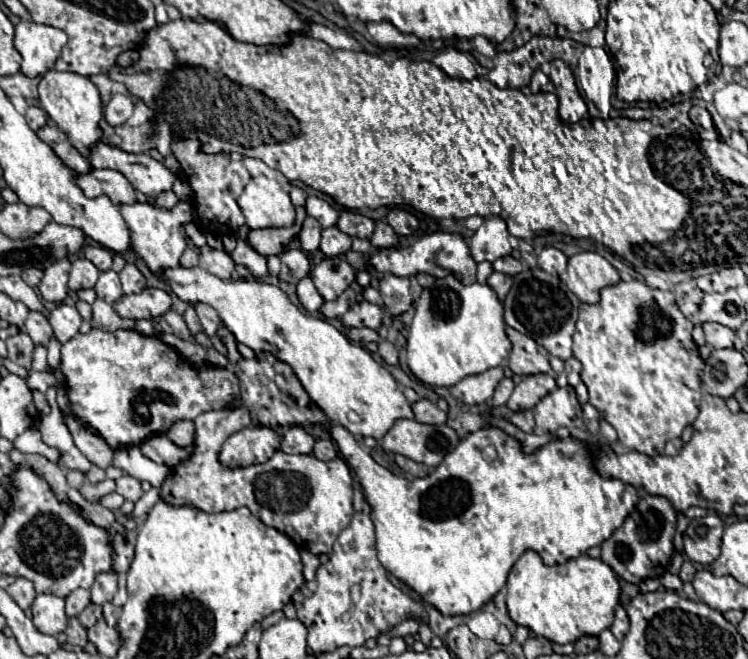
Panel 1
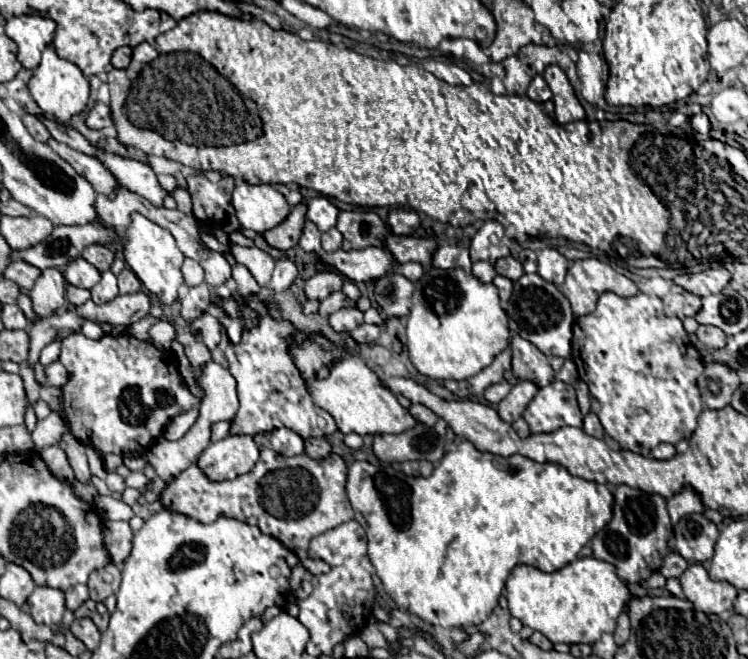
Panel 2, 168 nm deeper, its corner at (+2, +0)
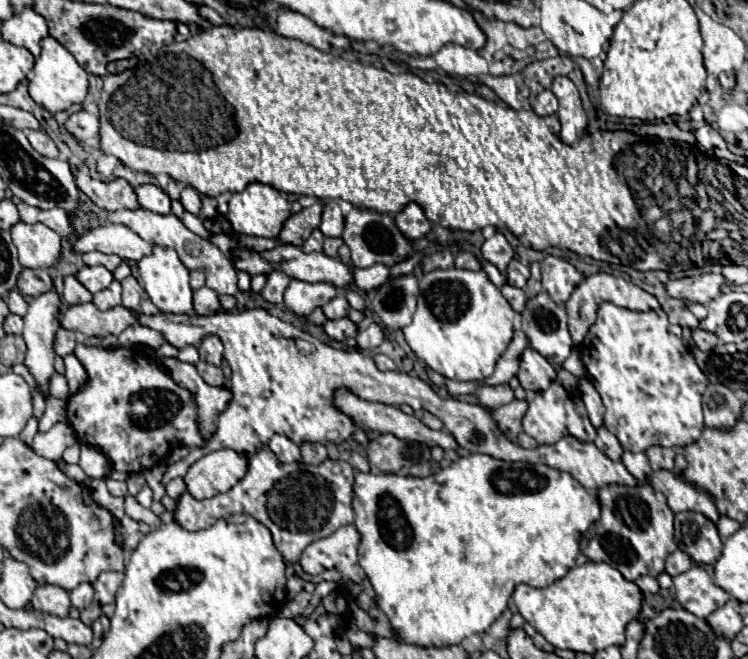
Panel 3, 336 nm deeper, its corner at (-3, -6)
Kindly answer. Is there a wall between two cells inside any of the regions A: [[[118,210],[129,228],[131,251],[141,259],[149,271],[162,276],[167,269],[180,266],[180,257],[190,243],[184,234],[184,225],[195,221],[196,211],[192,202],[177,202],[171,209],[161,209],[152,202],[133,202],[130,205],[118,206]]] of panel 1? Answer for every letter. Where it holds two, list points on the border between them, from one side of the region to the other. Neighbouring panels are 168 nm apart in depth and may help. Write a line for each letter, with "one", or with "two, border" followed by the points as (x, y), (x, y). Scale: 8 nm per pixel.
A: one

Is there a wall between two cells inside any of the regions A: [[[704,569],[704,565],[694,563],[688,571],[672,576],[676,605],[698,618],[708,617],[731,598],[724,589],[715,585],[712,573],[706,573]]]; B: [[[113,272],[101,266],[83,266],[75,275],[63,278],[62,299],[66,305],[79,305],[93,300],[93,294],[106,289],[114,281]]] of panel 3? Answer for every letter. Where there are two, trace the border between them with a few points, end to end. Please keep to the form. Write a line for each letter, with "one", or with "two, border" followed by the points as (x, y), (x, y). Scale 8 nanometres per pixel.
A: one
B: two, border (75, 275), (83, 285), (92, 294)

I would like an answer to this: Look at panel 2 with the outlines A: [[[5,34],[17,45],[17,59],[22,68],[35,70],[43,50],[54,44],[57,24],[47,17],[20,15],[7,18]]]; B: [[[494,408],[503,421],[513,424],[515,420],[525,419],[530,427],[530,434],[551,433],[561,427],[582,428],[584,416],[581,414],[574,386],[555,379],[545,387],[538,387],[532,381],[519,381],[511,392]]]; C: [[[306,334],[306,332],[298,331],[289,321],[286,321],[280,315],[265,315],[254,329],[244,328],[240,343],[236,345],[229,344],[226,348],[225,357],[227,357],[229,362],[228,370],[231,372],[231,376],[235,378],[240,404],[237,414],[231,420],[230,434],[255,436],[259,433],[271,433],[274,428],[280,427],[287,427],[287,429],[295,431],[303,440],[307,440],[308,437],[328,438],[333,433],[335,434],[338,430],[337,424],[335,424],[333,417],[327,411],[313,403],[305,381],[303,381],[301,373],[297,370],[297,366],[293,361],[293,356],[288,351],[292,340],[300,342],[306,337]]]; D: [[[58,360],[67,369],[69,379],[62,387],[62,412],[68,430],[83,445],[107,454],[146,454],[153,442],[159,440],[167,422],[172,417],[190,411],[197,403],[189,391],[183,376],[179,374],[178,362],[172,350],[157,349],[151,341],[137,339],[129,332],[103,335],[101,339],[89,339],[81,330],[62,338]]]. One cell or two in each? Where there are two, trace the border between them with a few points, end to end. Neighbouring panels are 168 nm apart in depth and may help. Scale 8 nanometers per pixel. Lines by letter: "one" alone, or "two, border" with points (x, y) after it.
A: one
B: two, border (540, 387), (526, 405), (522, 412), (522, 417)
C: one
D: one

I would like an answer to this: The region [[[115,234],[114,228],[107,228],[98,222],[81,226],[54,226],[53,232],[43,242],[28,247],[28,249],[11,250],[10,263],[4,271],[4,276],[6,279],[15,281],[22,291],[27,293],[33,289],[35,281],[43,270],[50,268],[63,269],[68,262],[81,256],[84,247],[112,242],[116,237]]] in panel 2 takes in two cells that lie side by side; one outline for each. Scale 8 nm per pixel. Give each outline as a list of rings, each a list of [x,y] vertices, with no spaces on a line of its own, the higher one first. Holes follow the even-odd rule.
[[[98,222],[81,226],[54,226],[53,232],[43,242],[28,249],[11,250],[10,261],[26,261],[41,272],[50,268],[63,269],[68,262],[81,256],[84,247],[112,242],[115,234],[114,228],[107,228]]]
[[[22,260],[10,261],[4,271],[6,279],[15,281],[22,291],[26,293],[33,289],[40,274],[40,269],[36,269],[35,266]]]

